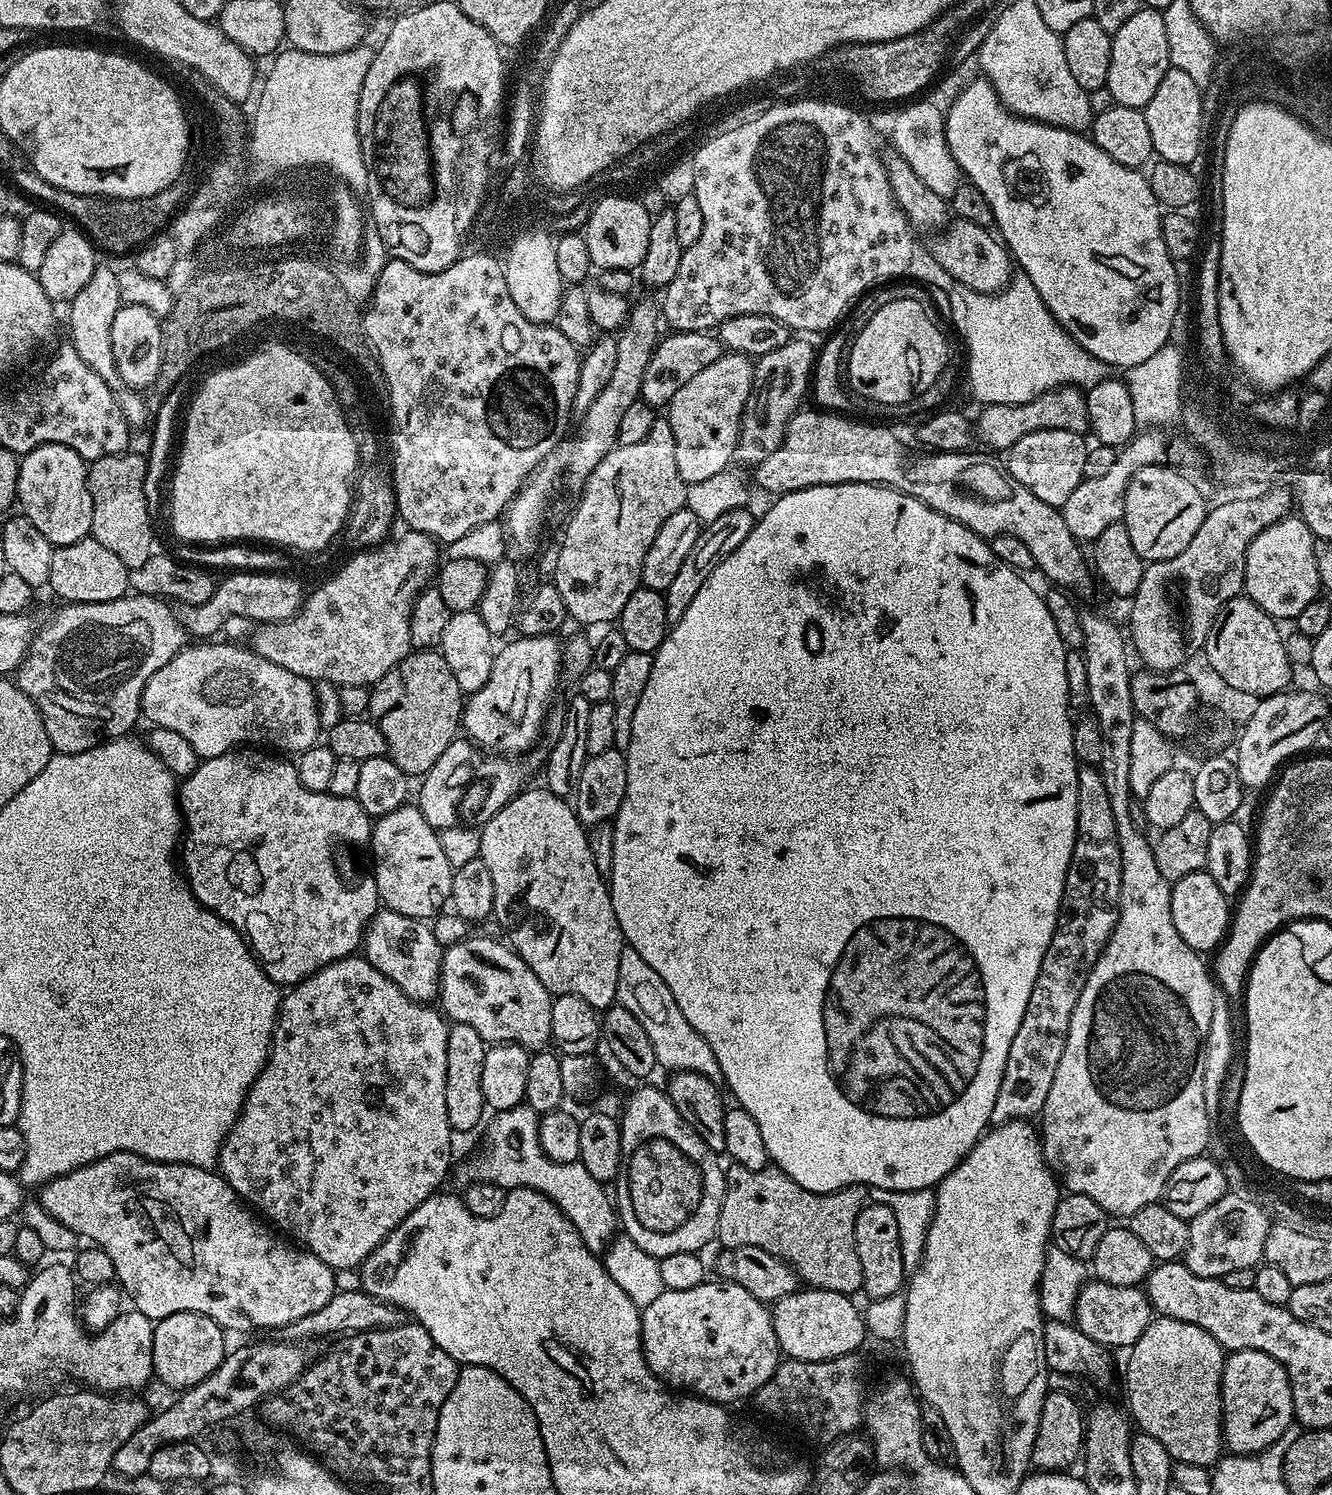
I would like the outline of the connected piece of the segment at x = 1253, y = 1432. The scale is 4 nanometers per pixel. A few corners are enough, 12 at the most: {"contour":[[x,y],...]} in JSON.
{"contour":[[1231,1353],[1220,1397],[1229,1453],[1293,1427],[1288,1375],[1270,1354]]}

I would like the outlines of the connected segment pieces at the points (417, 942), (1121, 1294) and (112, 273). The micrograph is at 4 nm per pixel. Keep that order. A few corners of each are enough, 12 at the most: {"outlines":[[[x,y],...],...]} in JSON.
{"outlines":[[[381,907],[362,955],[411,1000],[440,994],[431,923]],[[1092,1278],[1076,1328],[1109,1350],[1131,1348],[1154,1309],[1140,1286]],[[98,266],[70,302],[70,343],[113,390],[117,269]]]}

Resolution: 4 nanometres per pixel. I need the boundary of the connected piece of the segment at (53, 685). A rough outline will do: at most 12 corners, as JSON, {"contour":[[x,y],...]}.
{"contour":[[64,604],[14,682],[65,757],[128,736],[173,605]]}

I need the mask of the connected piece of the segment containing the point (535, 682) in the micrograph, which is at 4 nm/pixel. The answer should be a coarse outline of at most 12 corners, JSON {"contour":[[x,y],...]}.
{"contour":[[556,636],[516,638],[465,701],[494,754],[542,734],[562,674]]}

